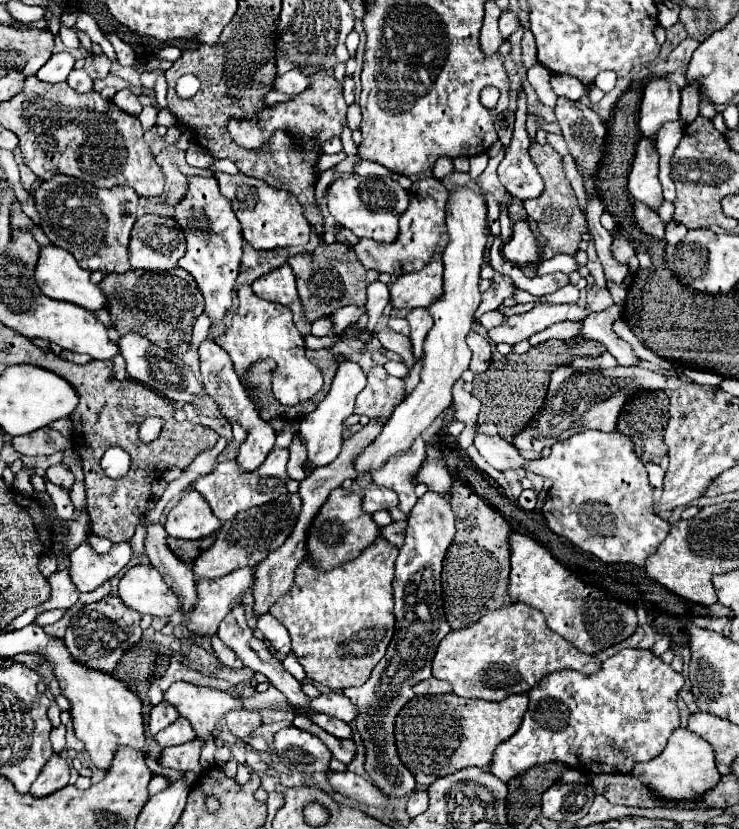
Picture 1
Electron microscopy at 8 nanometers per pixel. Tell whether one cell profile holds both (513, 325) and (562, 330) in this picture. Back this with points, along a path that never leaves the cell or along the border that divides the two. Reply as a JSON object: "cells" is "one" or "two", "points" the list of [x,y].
{"cells":"two","points":[[529,339],[529,337],[548,329],[554,324],[567,321],[575,323],[581,321]]}

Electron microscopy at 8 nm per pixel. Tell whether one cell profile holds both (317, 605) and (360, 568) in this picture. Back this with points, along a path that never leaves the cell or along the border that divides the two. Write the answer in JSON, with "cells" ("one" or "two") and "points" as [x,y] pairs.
{"cells":"one","points":[[353,574]]}

